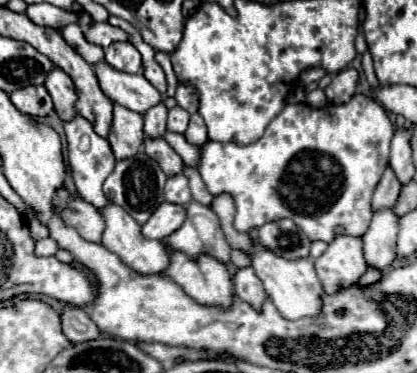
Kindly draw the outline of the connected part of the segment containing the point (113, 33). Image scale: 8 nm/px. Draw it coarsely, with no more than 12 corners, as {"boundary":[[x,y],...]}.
{"boundary":[[93,22],[83,36],[107,48],[111,42],[129,40],[127,32],[109,22]]}

